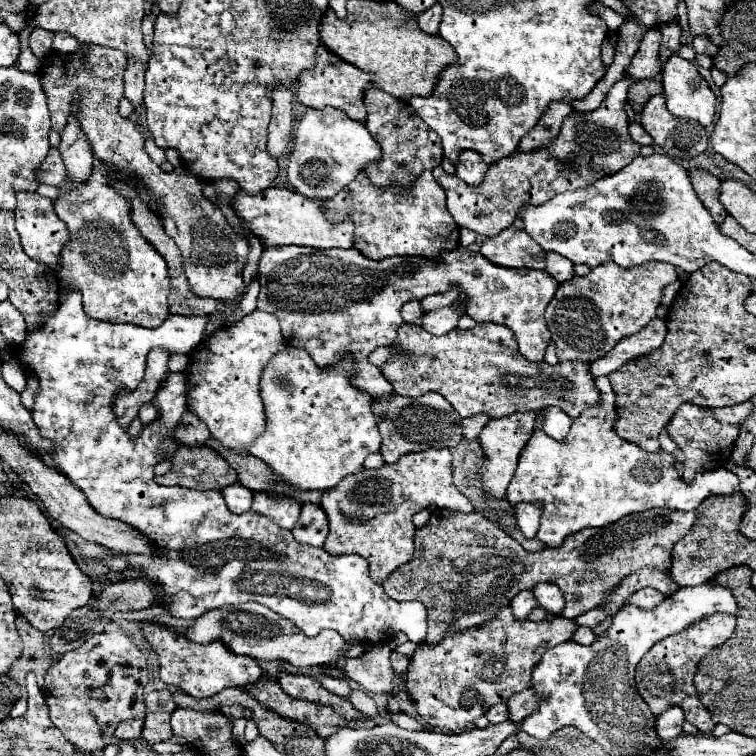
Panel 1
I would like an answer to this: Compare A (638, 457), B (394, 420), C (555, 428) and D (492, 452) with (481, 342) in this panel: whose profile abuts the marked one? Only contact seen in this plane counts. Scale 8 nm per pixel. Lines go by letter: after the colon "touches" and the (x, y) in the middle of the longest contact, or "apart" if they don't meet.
A: touches (593, 404)
B: touches (437, 393)
C: touches (561, 409)
D: touches (514, 413)

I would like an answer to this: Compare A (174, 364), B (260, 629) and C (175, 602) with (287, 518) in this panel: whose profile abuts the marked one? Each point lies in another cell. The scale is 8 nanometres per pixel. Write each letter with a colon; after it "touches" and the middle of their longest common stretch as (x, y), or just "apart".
A: apart
B: apart
C: touches (270, 520)

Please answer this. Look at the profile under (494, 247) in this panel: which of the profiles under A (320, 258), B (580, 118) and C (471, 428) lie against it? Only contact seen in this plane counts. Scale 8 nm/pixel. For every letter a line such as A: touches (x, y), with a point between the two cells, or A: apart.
A: touches (508, 267)
B: touches (501, 230)
C: apart

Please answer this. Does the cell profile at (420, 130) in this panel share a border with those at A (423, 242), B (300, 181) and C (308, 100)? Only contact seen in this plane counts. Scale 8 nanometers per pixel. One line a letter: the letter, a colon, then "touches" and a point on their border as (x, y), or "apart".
A: touches (394, 183)
B: touches (376, 144)
C: touches (364, 103)

